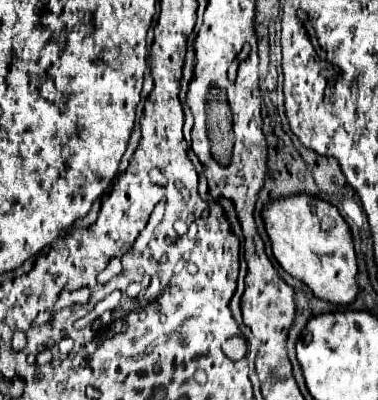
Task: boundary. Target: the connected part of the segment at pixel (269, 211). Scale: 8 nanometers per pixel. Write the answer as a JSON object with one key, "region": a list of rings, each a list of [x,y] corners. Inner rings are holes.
{"region":[[[308,193],[280,197],[262,207],[262,219],[276,261],[296,279],[304,281],[318,299],[334,305],[350,305],[358,295],[358,263],[354,243],[344,217],[332,203]]]}

